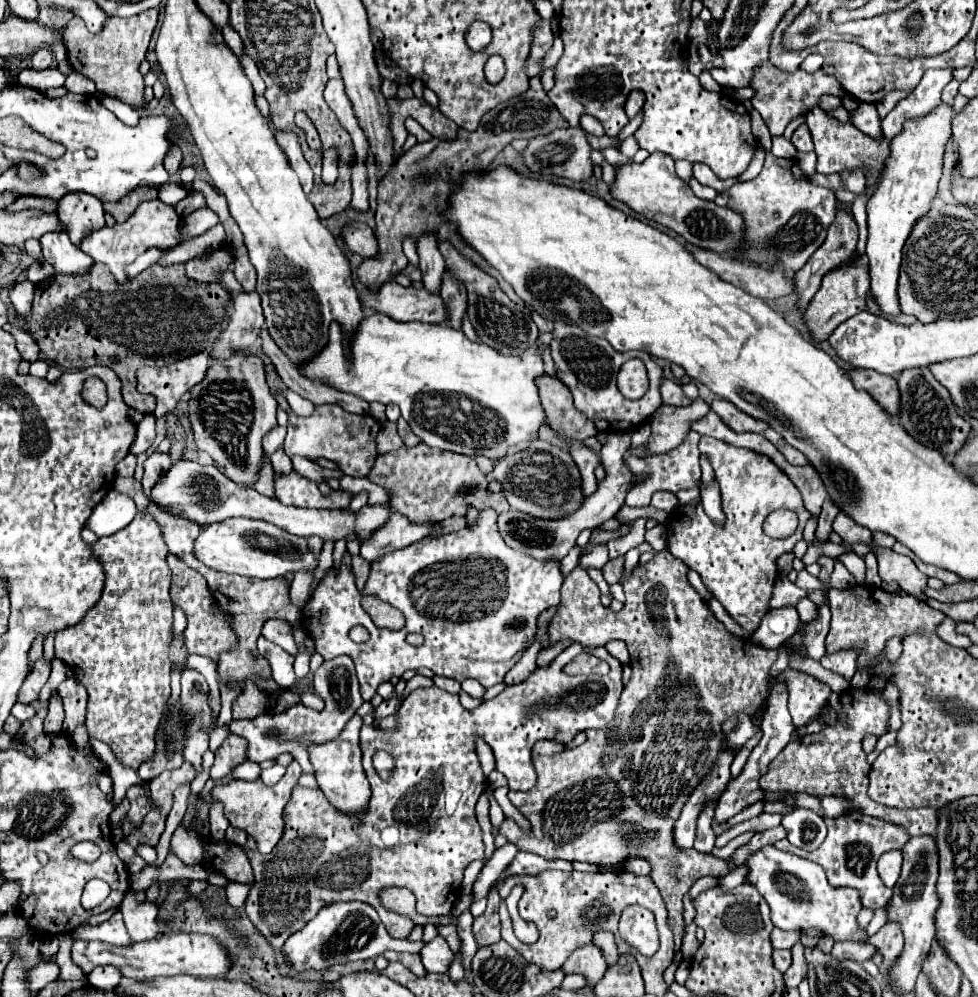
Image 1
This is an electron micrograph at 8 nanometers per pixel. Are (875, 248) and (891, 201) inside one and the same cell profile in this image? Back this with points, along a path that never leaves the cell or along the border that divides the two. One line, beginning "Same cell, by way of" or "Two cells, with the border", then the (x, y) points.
Same cell, by way of (881, 223)

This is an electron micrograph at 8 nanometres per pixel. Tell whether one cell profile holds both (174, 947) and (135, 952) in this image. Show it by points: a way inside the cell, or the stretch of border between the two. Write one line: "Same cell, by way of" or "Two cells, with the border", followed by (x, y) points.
Same cell, by way of (155, 952)

